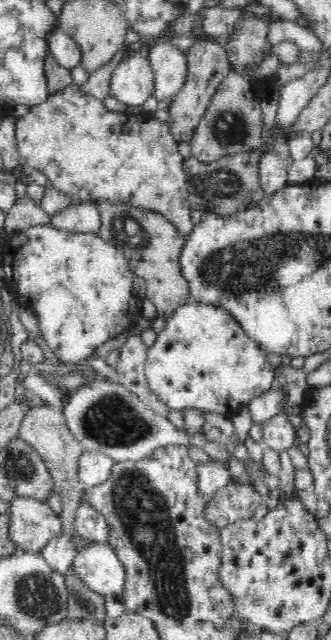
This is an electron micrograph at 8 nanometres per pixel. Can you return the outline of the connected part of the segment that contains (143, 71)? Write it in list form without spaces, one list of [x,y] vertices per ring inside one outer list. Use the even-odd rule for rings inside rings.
[[[143,53],[123,58],[112,70],[108,80],[108,96],[116,98],[120,104],[139,111],[152,94],[155,94],[155,78]]]

